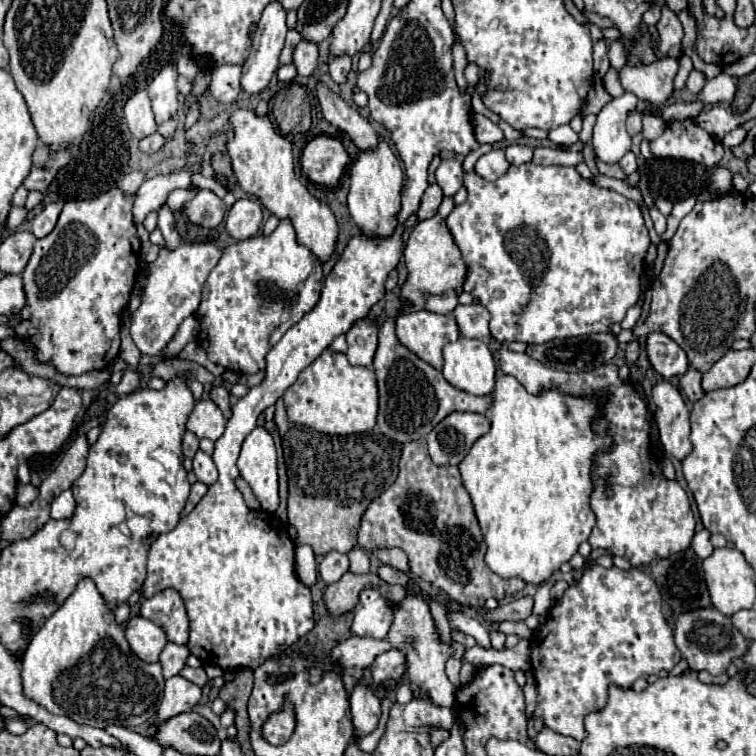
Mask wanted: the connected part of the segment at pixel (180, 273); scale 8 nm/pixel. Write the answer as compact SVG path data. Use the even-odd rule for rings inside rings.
M156 229L150 233L150 241L160 247L156 261L148 265L146 285L142 289L142 303L132 315L130 335L144 355L158 355L172 335L178 331L180 323L194 315L200 303L200 291L208 273L216 267L222 257L222 249L216 243L180 243L176 249L168 249L162 233Z

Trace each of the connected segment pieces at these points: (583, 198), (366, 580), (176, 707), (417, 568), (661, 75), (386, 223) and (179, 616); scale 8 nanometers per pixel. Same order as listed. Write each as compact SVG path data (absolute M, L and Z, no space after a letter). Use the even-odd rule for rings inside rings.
M524 163L524 165L512 165L506 175L502 175L496 181L486 181L474 171L464 175L464 187L468 189L468 197L464 203L456 205L450 215L444 219L450 235L454 237L456 247L462 253L462 261L466 265L466 279L464 279L464 291L476 297L484 307L488 307L492 319L490 319L490 333L496 341L500 343L512 343L512 341L522 341L528 345L542 345L550 339L558 337L578 337L578 335L590 335L598 331L608 331L612 323L620 323L626 315L626 309L632 307L638 301L640 295L640 273L642 273L642 263L644 255L650 245L648 229L644 225L640 207L612 191L612 189L602 189L592 181L586 181L580 177L580 173L574 167L542 167L534 163Z
M348 571L346 575L342 575L340 581L336 581L336 583L326 587L324 601L326 601L328 611L334 617L338 617L338 615L342 615L346 611L352 611L358 605L358 601L360 601L360 593L366 587L380 589L380 577L372 575L372 573L356 575L356 573Z
M180 675L166 679L166 689L164 689L164 699L156 711L156 719L154 723L148 727L148 737L156 735L160 725L164 721L168 721L174 715L192 711L192 707L200 701L202 689L186 679L182 679Z
M424 439L404 445L402 457L400 457L400 473L396 481L378 499L374 499L366 509L366 513L362 515L362 525L358 531L358 547L366 551L390 549L390 547L402 549L408 555L410 573L416 579L422 579L438 587L440 591L444 591L450 599L472 607L482 607L490 597L496 597L498 601L502 601L504 597L510 597L516 591L522 591L526 587L526 583L518 577L504 579L490 571L490 567L484 561L484 555L486 555L484 535L480 531L474 505L462 483L460 471L458 467L434 467L426 451Z
M664 57L650 65L624 65L620 69L620 83L624 91L634 93L638 99L660 107L672 95L672 81L678 73L678 61Z
M378 139L376 147L358 153L356 161L350 167L348 209L352 219L358 223L362 231L370 235L390 235L390 231L396 227L396 213L398 213L402 185L404 179L402 179L400 161L384 139Z
M162 589L154 597L144 597L142 603L140 603L140 615L154 621L154 623L158 623L166 631L168 641L186 645L186 641L188 641L188 615L186 615L184 601L182 601L182 597L176 589Z

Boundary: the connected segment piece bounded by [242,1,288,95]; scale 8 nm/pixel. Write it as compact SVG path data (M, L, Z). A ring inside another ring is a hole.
M280 1L268 3L254 33L252 53L242 69L242 87L246 93L260 93L270 83L274 71L278 69L278 57L284 47L286 31L286 9Z

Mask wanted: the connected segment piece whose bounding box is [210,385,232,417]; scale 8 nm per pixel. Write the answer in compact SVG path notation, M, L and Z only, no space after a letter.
M214 387L212 391L210 391L210 397L212 397L212 401L220 407L220 411L224 413L224 417L230 417L232 415L232 407L230 407L230 401L228 401L228 397L230 397L230 393L226 391L226 387Z

